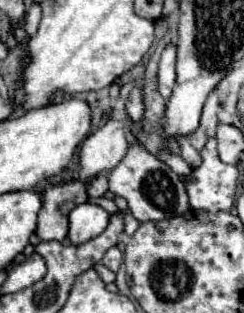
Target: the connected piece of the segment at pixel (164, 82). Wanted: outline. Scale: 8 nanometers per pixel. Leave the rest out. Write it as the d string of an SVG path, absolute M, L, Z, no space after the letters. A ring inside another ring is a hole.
M167 45L159 61L159 93L169 99L175 85L175 45Z

